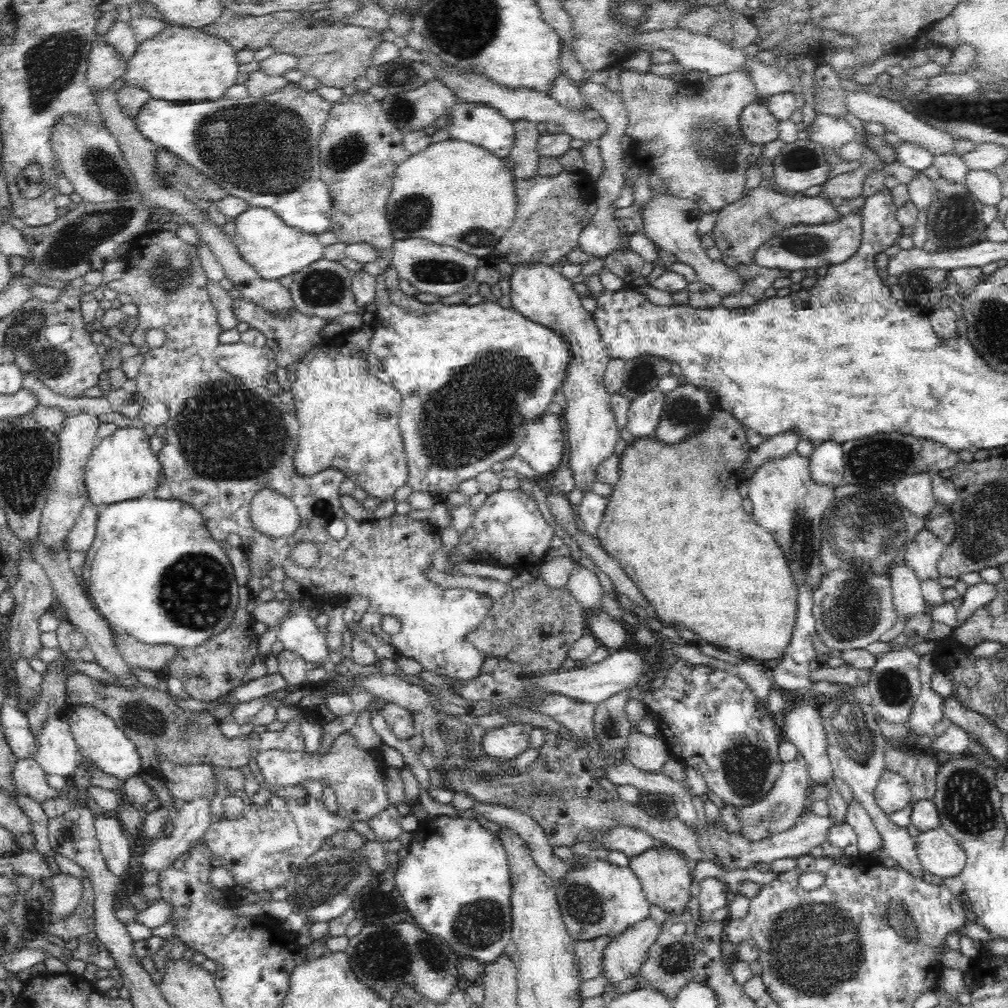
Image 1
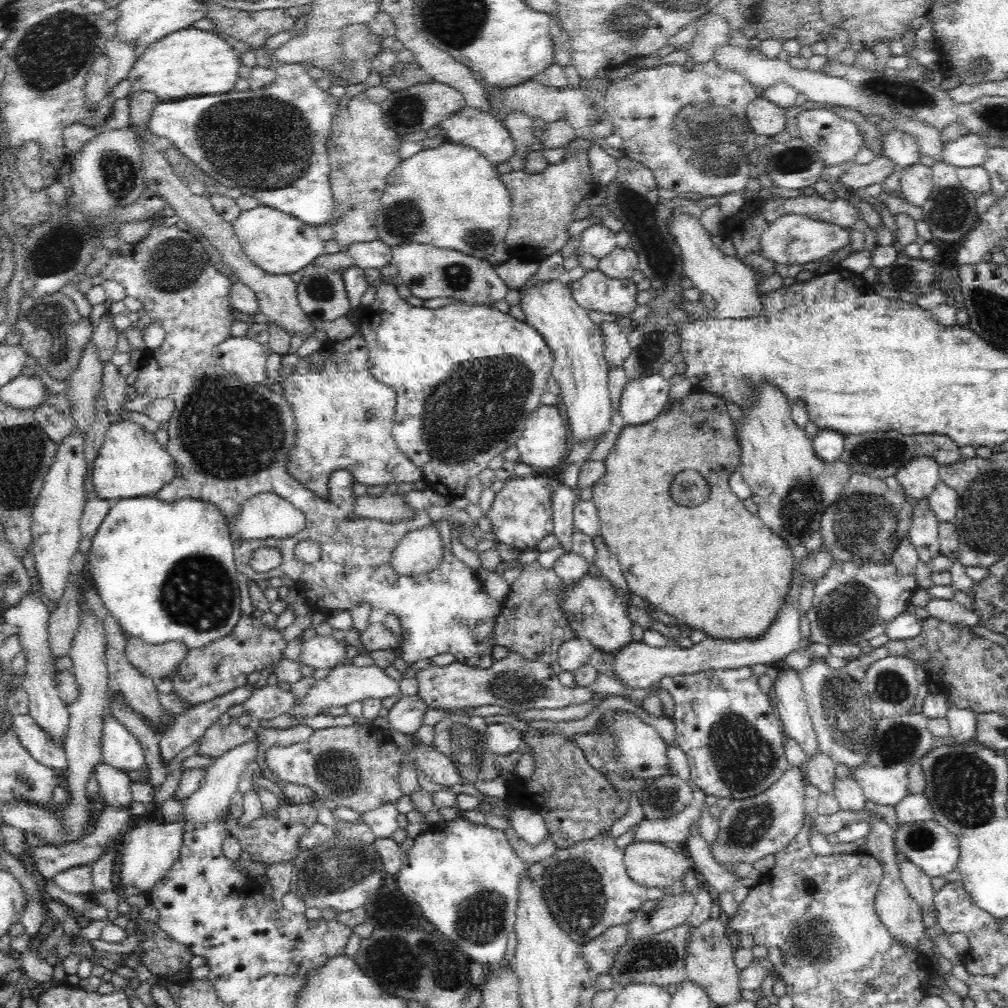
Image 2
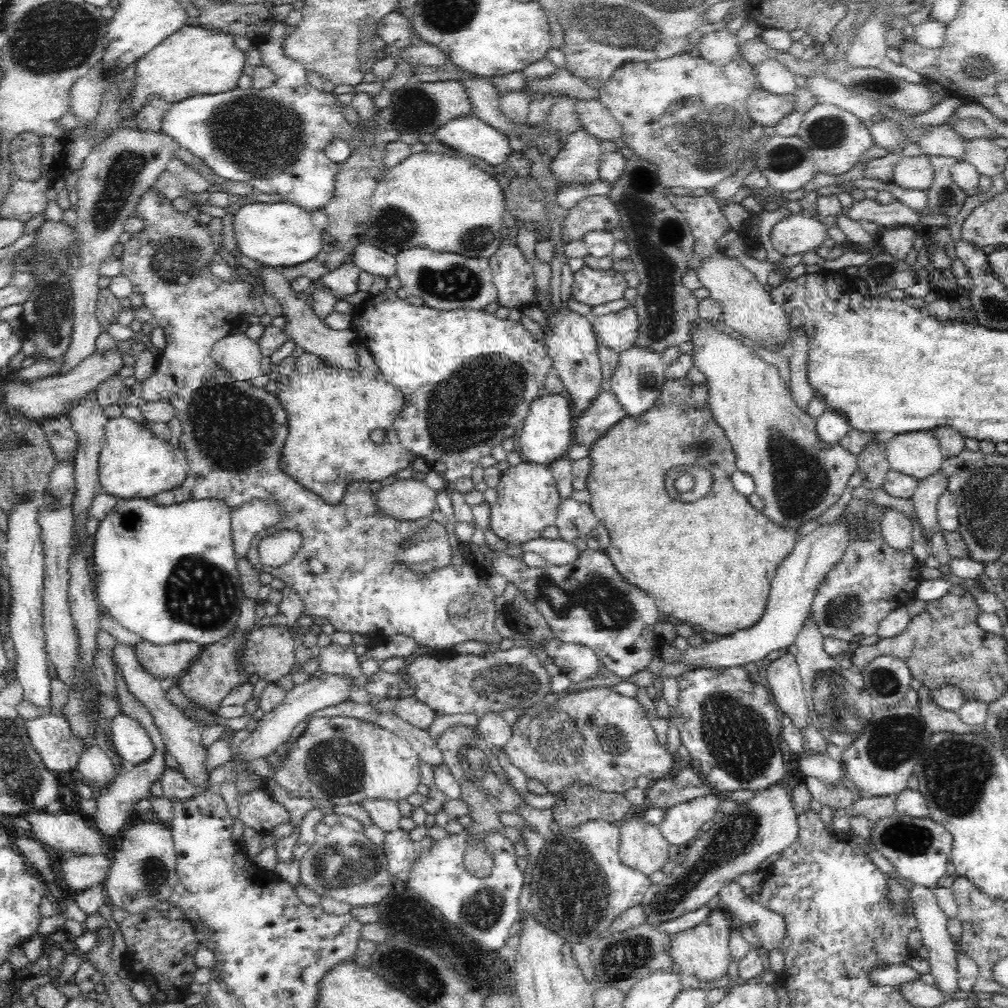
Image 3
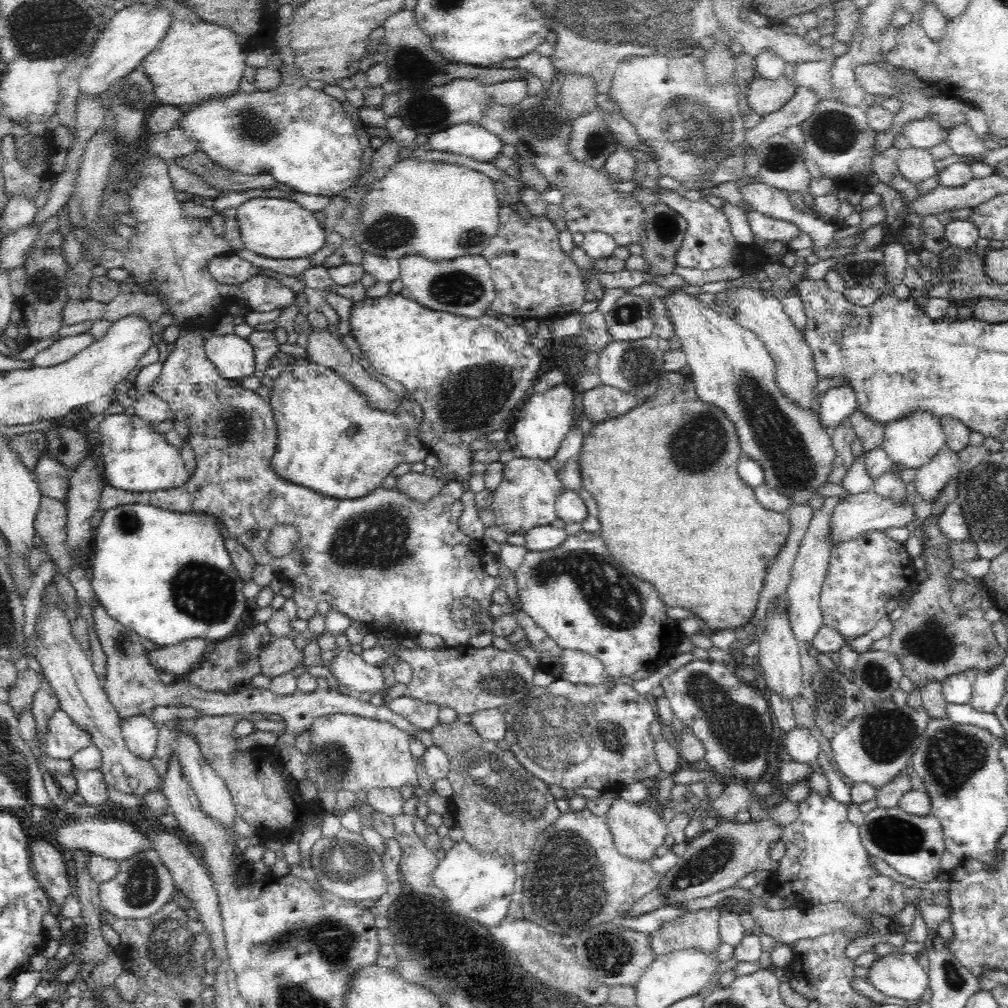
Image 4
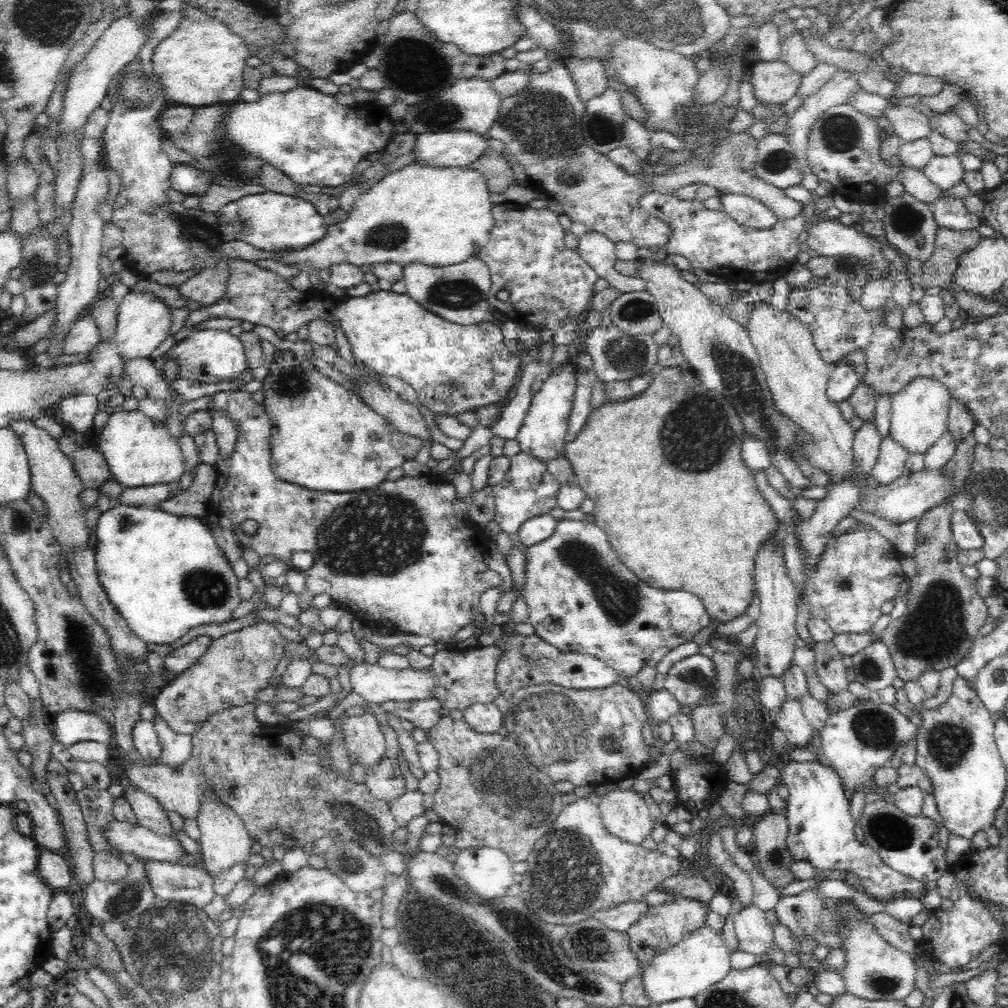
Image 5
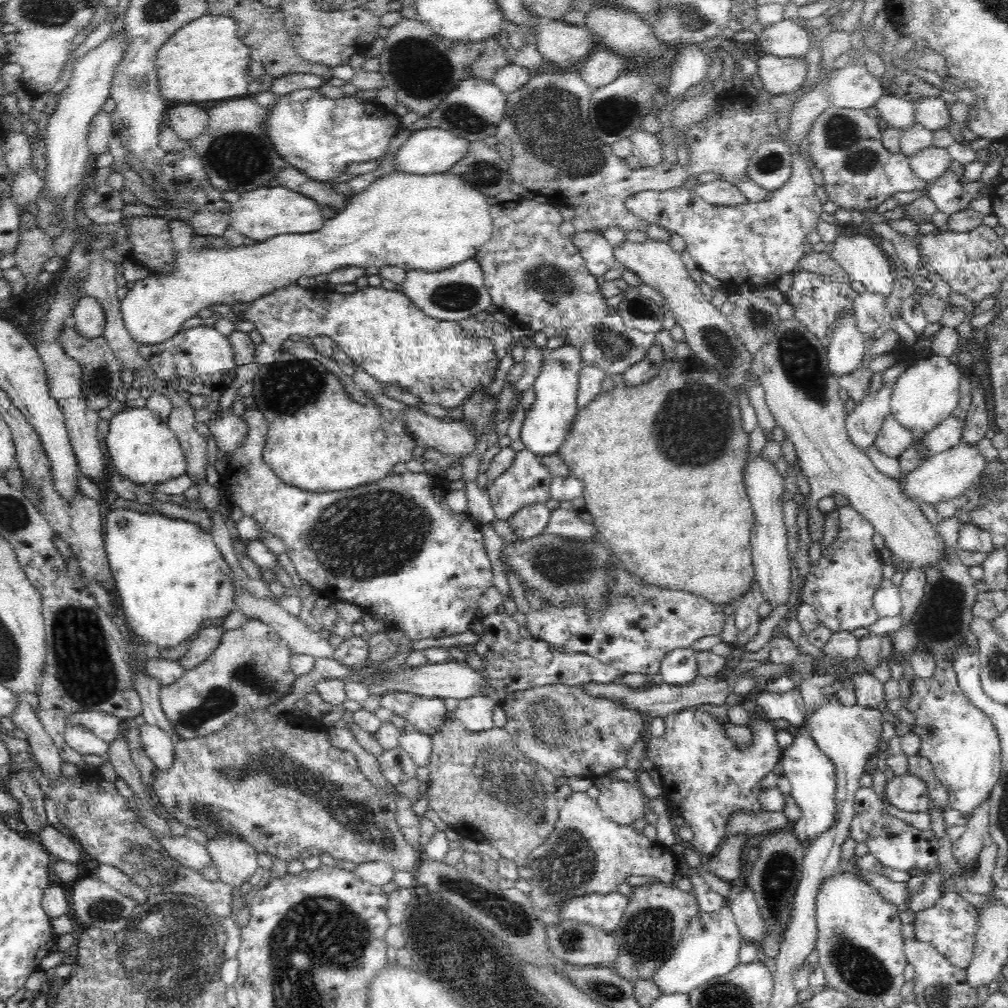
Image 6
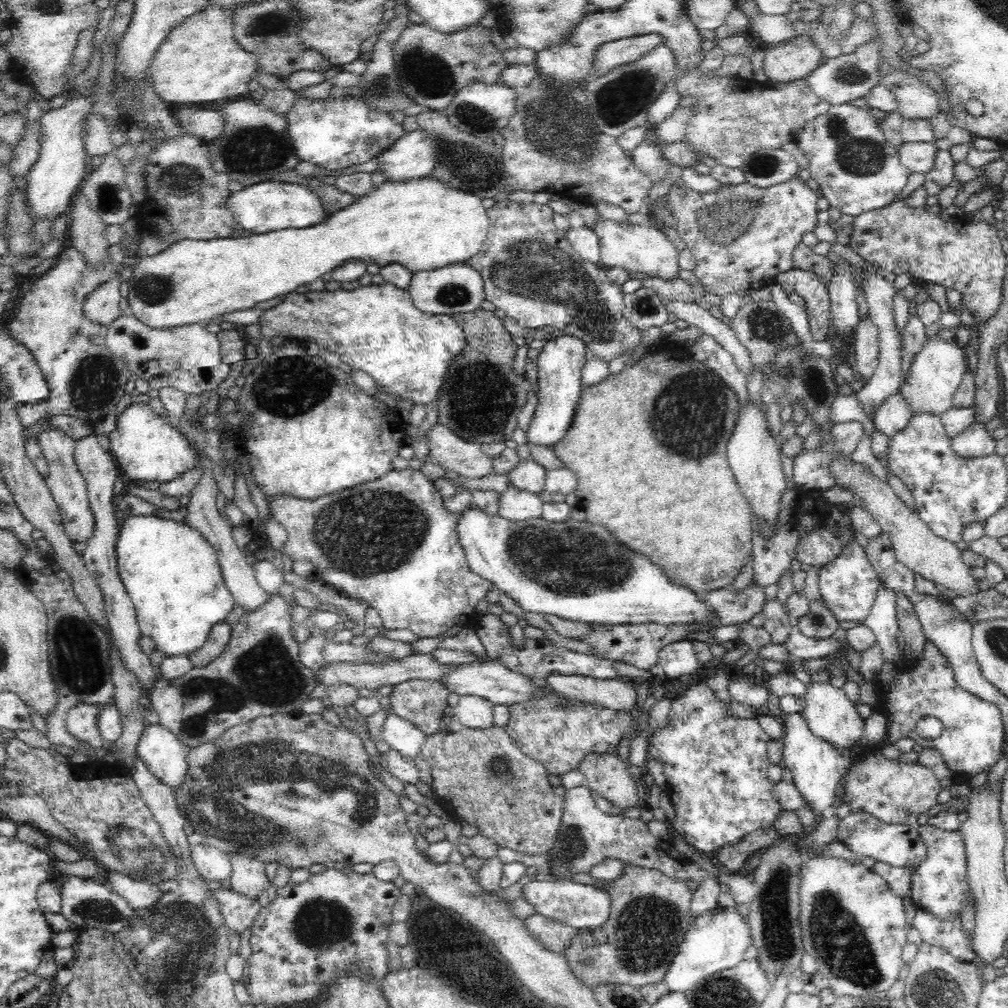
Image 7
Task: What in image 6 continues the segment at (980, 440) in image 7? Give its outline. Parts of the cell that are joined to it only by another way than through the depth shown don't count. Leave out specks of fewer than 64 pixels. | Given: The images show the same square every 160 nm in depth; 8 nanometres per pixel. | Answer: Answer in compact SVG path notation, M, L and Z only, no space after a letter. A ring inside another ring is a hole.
M961 440L955 447L924 460L916 469L910 471L904 480L900 479L900 485L902 485L904 495L916 504L947 501L965 493L965 490L971 487L983 472L985 464L986 459L984 455L980 455L980 449L976 445L968 446L968 443Z

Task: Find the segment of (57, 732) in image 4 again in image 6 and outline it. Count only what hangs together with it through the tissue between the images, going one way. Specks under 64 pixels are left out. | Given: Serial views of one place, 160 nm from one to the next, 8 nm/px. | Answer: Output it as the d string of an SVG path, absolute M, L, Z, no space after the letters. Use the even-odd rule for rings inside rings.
M91 711L72 714L72 716L66 720L65 727L69 727L70 725L82 725L82 727L94 733L98 738L110 744L119 733L122 721L120 718L106 712Z

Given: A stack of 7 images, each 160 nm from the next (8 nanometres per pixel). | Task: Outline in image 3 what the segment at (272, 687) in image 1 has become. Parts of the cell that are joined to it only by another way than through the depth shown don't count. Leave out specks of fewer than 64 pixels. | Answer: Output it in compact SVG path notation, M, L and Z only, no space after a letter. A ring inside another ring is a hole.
M155 749L154 752L152 752L152 756L150 756L146 762L129 766L128 769L111 780L110 786L96 792L97 811L90 817L90 820L96 825L96 829L100 830L100 833L105 836L105 838L109 838L109 840L113 842L113 836L116 837L118 830L126 826L128 816L135 811L134 806L136 806L137 801L149 796L152 783L159 780L160 775L167 766L165 758L162 751Z

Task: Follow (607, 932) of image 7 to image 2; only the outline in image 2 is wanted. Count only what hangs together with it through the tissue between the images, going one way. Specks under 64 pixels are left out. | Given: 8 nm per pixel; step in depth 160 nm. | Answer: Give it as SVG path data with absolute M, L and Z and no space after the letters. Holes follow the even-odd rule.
M710 917L704 924L692 928L686 941L684 962L687 980L700 985L710 995L715 1006L726 1006L742 998L739 970L735 965L734 952L726 933L725 917Z

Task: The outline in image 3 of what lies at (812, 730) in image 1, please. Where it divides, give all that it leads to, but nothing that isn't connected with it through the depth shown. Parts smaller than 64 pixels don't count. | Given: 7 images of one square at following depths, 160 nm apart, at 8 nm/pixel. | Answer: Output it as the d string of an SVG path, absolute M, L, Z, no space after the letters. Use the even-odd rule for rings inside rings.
M786 653L763 664L763 680L773 702L782 715L788 715L792 724L803 730L810 723L803 680L794 654Z

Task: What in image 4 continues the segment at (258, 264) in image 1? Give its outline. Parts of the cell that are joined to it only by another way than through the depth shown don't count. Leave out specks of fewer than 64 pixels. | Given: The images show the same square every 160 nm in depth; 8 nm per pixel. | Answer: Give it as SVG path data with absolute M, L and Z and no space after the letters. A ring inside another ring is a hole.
M257 197L245 201L237 208L235 217L240 227L244 247L269 259L308 258L318 252L326 242L324 228L314 213L296 201L288 199Z

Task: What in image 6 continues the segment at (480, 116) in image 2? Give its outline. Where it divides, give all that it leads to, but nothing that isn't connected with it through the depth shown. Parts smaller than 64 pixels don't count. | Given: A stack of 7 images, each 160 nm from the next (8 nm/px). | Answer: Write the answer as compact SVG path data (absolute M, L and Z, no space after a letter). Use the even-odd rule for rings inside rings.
M424 128L411 132L408 139L400 146L398 154L394 156L393 166L398 172L407 172L408 174L440 174L446 172L452 164L466 158L471 147L470 141L466 137L458 137L452 132L438 128Z

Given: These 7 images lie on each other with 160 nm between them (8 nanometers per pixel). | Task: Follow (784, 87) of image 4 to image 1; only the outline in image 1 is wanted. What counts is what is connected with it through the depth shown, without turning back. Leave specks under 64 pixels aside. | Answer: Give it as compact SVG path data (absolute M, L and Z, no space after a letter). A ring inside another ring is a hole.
M760 101L744 108L739 122L742 136L752 146L764 146L779 138L779 121Z

